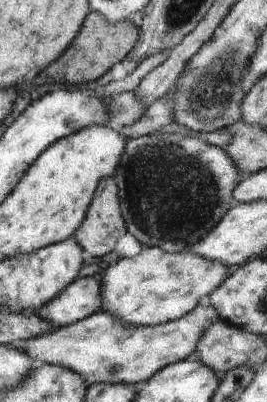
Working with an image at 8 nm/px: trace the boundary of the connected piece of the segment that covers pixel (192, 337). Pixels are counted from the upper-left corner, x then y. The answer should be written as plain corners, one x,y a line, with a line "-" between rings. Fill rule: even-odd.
209,302
199,304
193,312
177,320
149,326
131,326
101,310
65,327
54,326
47,334
18,343
17,348
38,364
67,366
87,385
99,382
137,385
165,366
194,357
203,332
219,320
217,310

